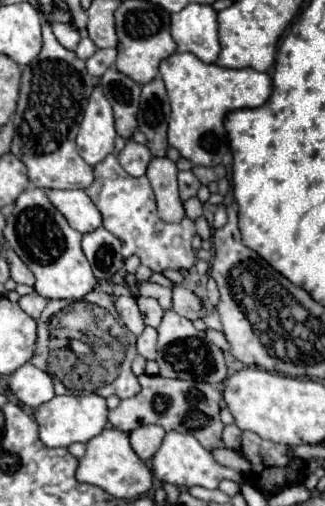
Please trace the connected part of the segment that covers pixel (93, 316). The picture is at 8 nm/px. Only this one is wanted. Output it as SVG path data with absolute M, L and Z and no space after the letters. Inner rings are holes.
M95 293L93 295L87 295L87 297L83 297L81 301L67 301L67 299L51 299L49 303L47 303L47 307L43 309L43 313L41 313L41 317L37 319L37 347L35 347L35 355L31 357L31 363L35 365L35 367L39 367L39 369L43 369L43 371L47 371L51 377L53 377L53 383L55 383L55 393L57 395L65 395L65 389L67 391L71 391L71 393L79 393L79 395L87 395L87 393L97 393L97 395L101 395L101 397L111 397L111 395L117 395L119 399L127 399L127 397L135 397L137 393L139 393L139 381L137 381L137 377L133 375L133 371L131 371L131 359L133 359L133 355L135 355L135 349L133 349L133 341L135 341L135 337L127 331L127 327L113 315L113 307L105 307L107 305L107 301L109 301L111 297L109 295L105 295L105 303L99 299L97 301L97 297L95 297ZM51 333L55 335L55 337L63 337L63 339L69 339L69 341L83 341L83 343L87 343L91 349L95 349L93 353L89 353L89 355L77 355L71 347L63 347L63 341L55 341L55 337L51 337Z

